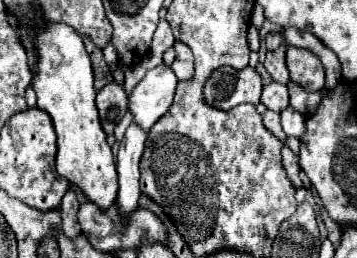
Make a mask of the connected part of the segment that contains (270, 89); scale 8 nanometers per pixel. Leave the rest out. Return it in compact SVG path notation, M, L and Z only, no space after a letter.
M266 84L264 86L264 96L262 102L268 106L268 110L274 112L282 112L284 108L290 106L290 96L288 96L288 88L284 84Z

